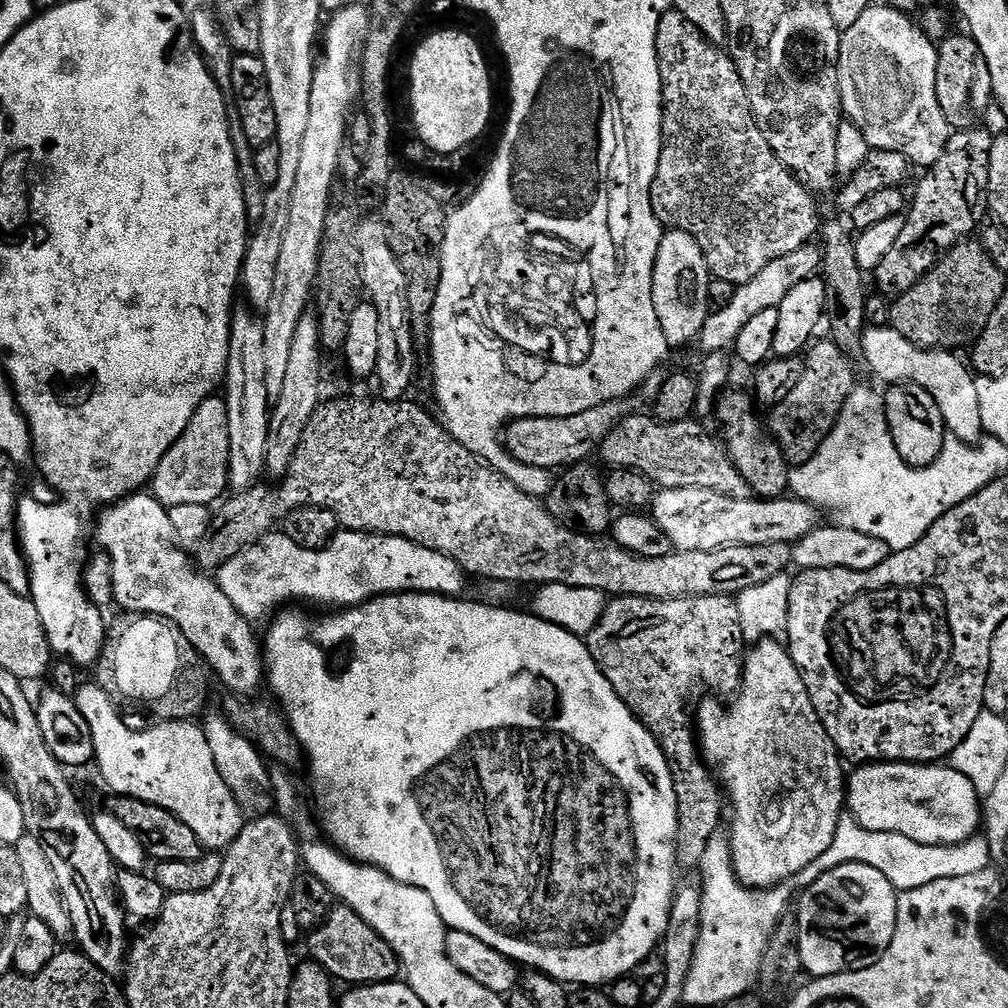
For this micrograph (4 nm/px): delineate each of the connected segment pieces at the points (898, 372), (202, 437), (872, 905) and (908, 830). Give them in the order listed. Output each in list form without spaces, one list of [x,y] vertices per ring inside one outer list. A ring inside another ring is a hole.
[[[887,326],[885,328],[865,327],[864,347],[862,357],[872,367],[872,372],[880,380],[885,380],[885,385],[913,384],[922,386],[934,402],[938,402],[938,410],[942,410],[945,429],[955,439],[963,444],[979,445],[985,431],[982,424],[981,407],[978,404],[977,377],[971,367],[959,360],[959,355],[948,350],[933,350],[920,348],[914,342],[902,338]]]
[[[213,394],[202,402],[202,406],[198,406],[194,418],[190,418],[178,442],[174,442],[174,446],[170,446],[170,450],[162,458],[150,481],[151,495],[167,509],[191,504],[215,505],[229,487],[229,462],[230,418],[226,414],[224,399]]]
[[[843,864],[818,878],[809,888],[803,889],[800,909],[794,912],[796,924],[800,928],[800,953],[804,963],[804,972],[809,977],[833,976],[843,972],[857,972],[874,966],[886,954],[896,929],[897,889],[874,870],[874,866],[865,864]]]
[[[869,762],[846,780],[846,808],[866,830],[902,834],[926,846],[962,844],[982,828],[982,797],[969,778],[939,763]]]

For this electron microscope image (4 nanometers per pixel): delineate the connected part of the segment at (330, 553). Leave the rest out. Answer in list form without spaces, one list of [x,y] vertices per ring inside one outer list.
[[[273,530],[254,546],[230,558],[216,573],[216,581],[234,608],[245,620],[253,622],[269,619],[293,598],[325,604],[328,610],[343,610],[398,592],[458,598],[465,593],[464,586],[468,582],[461,567],[444,554],[397,536],[347,530],[337,531],[336,537],[319,552],[306,550],[283,531]]]

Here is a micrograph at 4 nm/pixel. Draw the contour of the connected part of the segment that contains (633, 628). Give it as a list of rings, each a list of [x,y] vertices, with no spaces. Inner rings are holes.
[[[618,596],[605,608],[602,618],[598,622],[598,626],[594,626],[592,633],[587,636],[586,643],[590,654],[594,658],[594,662],[600,667],[602,674],[606,674],[610,686],[614,686],[618,698],[622,698],[622,702],[626,702],[628,709],[644,723],[648,733],[660,743],[660,748],[664,752],[664,757],[668,759],[668,765],[672,771],[674,790],[678,794],[678,818],[680,821],[678,822],[678,838],[676,839],[676,862],[681,869],[699,869],[702,862],[702,854],[706,854],[706,842],[710,842],[710,838],[714,838],[714,834],[721,831],[720,811],[723,808],[725,811],[726,800],[722,795],[722,788],[718,783],[717,777],[713,775],[708,765],[704,763],[701,753],[698,751],[698,736],[694,731],[694,716],[693,713],[692,716],[688,713],[688,696],[695,694],[696,687],[700,683],[704,683],[708,688],[713,688],[717,692],[713,693],[720,698],[725,698],[724,696],[732,698],[739,693],[740,685],[744,679],[746,641],[744,639],[744,631],[742,630],[742,618],[740,617],[736,600],[731,596],[683,596],[677,600],[647,600],[646,598],[638,598],[637,596]]]

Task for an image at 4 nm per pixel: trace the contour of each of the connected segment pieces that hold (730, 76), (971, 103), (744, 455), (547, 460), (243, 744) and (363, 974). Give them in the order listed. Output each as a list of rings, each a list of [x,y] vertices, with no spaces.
[[[670,10],[660,20],[656,49],[664,83],[664,149],[660,151],[658,174],[652,183],[652,209],[665,229],[690,234],[690,238],[694,238],[694,242],[702,246],[702,254],[708,263],[708,271],[715,279],[732,283],[735,286],[748,284],[750,278],[756,277],[766,266],[770,266],[770,262],[794,254],[794,250],[804,247],[813,239],[812,235],[815,232],[817,235],[821,231],[822,219],[820,220],[820,212],[816,209],[817,197],[797,182],[792,171],[778,159],[774,150],[770,150],[770,142],[762,138],[762,134],[756,128],[756,119],[748,101],[746,86],[727,51],[710,43],[702,34],[702,30],[694,26],[694,22],[690,22],[690,18],[682,18],[682,14],[674,10]]]
[[[949,34],[939,41],[936,53],[938,106],[942,106],[942,114],[946,114],[949,129],[963,130],[977,127],[983,121],[980,119],[987,114],[988,107],[993,107],[994,104],[990,66],[986,66],[986,58],[982,50],[978,50],[978,42],[974,42],[967,34],[961,36]]]
[[[725,391],[718,400],[718,414],[720,412],[720,420],[725,424],[724,432],[728,435],[726,439],[726,451],[728,457],[734,462],[734,466],[738,470],[738,474],[742,474],[742,478],[746,478],[746,482],[750,486],[753,497],[762,500],[779,500],[789,491],[788,473],[790,465],[788,459],[785,458],[784,452],[780,449],[779,444],[772,438],[772,433],[758,417],[752,413],[754,409],[753,401],[744,392]]]
[[[614,400],[611,404],[599,404],[573,416],[528,416],[525,420],[511,421],[502,440],[508,453],[527,468],[564,470],[571,465],[585,463],[591,457],[588,455],[599,449],[617,423],[625,418],[624,406],[624,400]]]
[[[223,711],[210,712],[203,717],[202,727],[206,734],[206,743],[210,745],[214,766],[218,766],[218,774],[222,774],[222,782],[226,782],[226,790],[230,790],[230,794],[245,813],[256,816],[269,815],[273,811],[274,801],[272,799],[272,773],[265,757],[251,740],[247,740],[230,723]]]
[[[343,906],[333,907],[331,914],[317,928],[311,929],[307,955],[321,964],[332,975],[333,981],[340,980],[344,986],[386,984],[401,975],[400,959],[384,939],[369,924],[362,922],[354,910]]]

